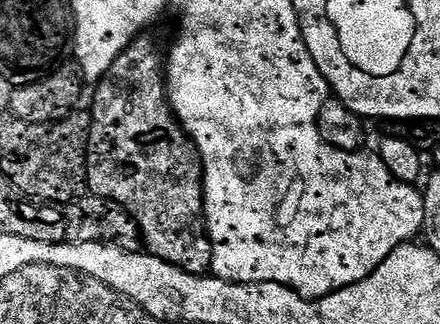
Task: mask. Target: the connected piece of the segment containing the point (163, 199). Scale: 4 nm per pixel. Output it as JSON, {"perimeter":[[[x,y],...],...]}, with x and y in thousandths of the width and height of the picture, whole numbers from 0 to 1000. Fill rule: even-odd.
{"perimeter":[[[323,102],[280,164],[250,201],[236,241],[216,259],[218,284],[209,293],[209,330],[205,352],[205,435],[200,438],[200,586],[216,611],[248,614],[273,627],[298,657],[305,682],[318,701],[318,735],[334,784],[359,793],[405,830],[414,830],[434,849],[473,849],[482,833],[482,744],[473,735],[473,707],[464,685],[464,491],[455,463],[445,457],[445,438],[430,429],[418,395],[411,392],[400,346],[391,336],[391,315],[382,306],[382,247],[377,241],[377,170],[364,145],[343,120],[343,105]]]}

